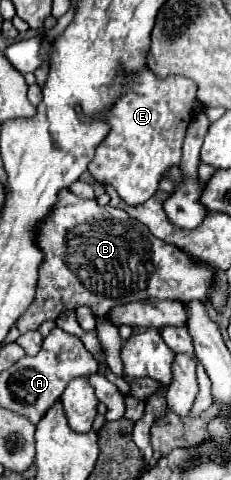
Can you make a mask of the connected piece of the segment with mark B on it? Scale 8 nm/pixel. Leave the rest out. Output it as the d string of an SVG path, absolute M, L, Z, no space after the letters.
M68 188L58 192L58 202L40 222L36 244L44 252L38 268L36 298L18 318L18 330L30 332L46 320L56 320L70 306L92 306L94 316L108 314L110 308L146 298L160 300L204 300L214 272L204 262L192 260L186 252L150 234L124 210L100 206L96 200L82 200Z

